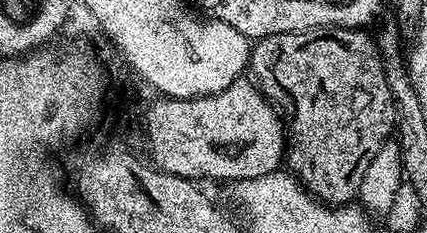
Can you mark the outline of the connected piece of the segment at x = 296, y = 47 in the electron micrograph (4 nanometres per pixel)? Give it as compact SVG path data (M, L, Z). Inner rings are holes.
M357 27L290 31L256 39L251 48L250 74L263 98L285 116L286 166L314 198L328 205L347 205L358 196L369 163L396 130L395 102L389 93L379 45L367 34Z

